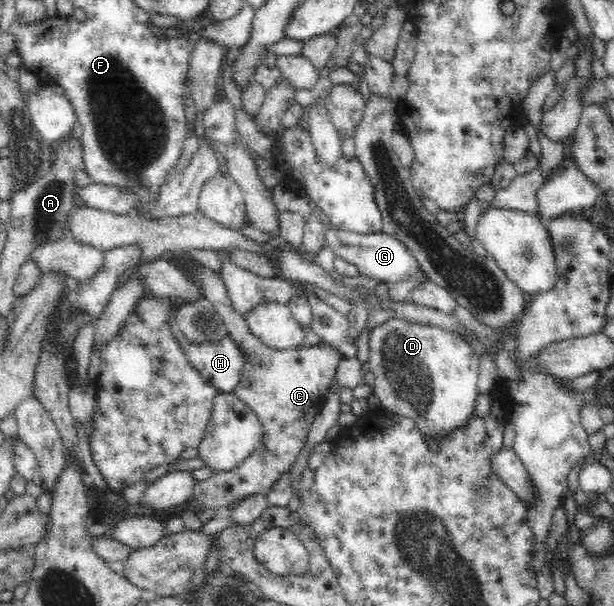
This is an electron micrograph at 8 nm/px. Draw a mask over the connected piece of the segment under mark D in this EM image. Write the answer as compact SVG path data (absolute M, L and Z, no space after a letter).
M395 316L372 328L369 338L370 354L367 362L370 373L375 377L373 398L379 399L384 409L399 417L412 418L416 427L424 433L432 451L437 451L441 442L451 432L465 427L465 424L476 416L475 402L480 394L477 387L479 356L461 337L435 326L411 323Z

